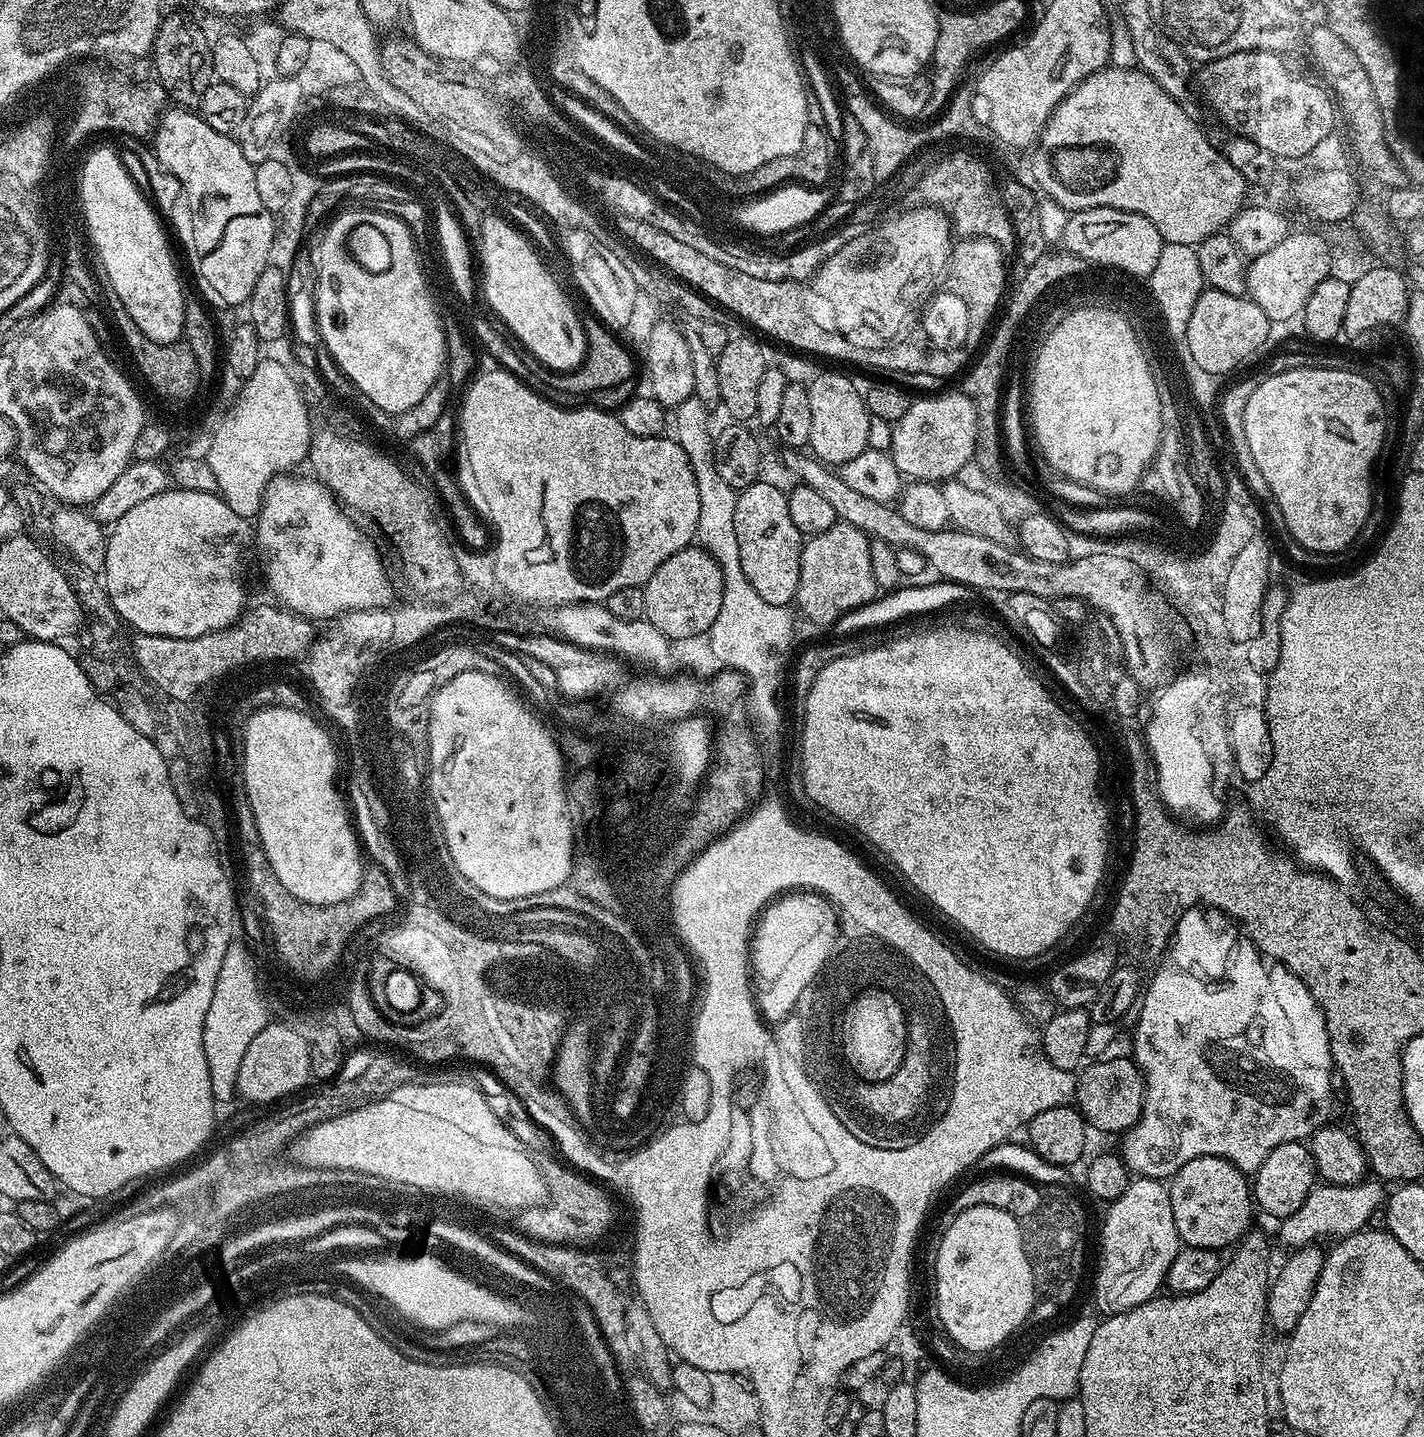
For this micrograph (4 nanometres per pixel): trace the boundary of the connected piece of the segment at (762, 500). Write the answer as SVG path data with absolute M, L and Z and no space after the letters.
M761 478L749 488L739 489L734 506L734 531L738 533L738 558L746 582L773 606L788 606L795 601L800 577L800 559L804 540L798 526L790 519L785 489L767 484Z

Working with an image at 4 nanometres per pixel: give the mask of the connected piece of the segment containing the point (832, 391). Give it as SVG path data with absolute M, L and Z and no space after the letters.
M820 372L813 378L812 384L807 385L810 398L810 438L807 447L811 455L815 456L821 464L839 466L850 462L850 458L858 458L867 450L870 438L870 422L872 417L868 415L868 408L864 404L861 389L856 389L856 384L848 376L840 372Z

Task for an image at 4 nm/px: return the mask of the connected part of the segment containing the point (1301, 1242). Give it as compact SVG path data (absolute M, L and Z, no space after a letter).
M1375 1178L1356 1184L1321 1183L1313 1188L1306 1202L1284 1221L1281 1221L1280 1238L1289 1248L1313 1245L1316 1238L1336 1236L1343 1238L1361 1231L1365 1224L1387 1201L1388 1190L1383 1181Z

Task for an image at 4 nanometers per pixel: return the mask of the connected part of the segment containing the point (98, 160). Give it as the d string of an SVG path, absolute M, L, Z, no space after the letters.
M92 148L88 152L91 159L82 160L78 168L78 208L82 216L87 218L89 222L83 227L87 230L87 239L98 239L96 246L96 256L100 259L100 264L104 267L104 272L108 275L108 288L114 294L118 294L118 298L122 302L122 306L130 314L130 318L134 318L134 322L138 326L138 330L142 330L142 334L146 334L146 338L150 338L159 344L174 344L183 337L183 314L184 303L186 301L186 293L180 285L180 272L176 269L176 260L172 257L172 252L168 249L168 236L164 233L165 225L162 223L161 217L158 215L157 209L150 203L149 197L145 193L140 192L138 186L132 180L130 174L126 170L126 166L120 160L120 153L116 148Z

